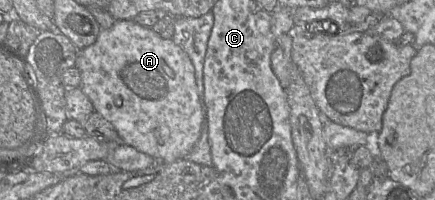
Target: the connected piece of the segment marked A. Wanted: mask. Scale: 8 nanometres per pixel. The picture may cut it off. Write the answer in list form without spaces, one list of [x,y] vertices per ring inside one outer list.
[[[115,20],[110,28],[100,30],[93,44],[78,50],[75,67],[80,72],[80,89],[91,101],[94,111],[114,126],[122,143],[148,154],[157,163],[187,159],[200,138],[205,107],[198,95],[193,63],[172,39],[164,39],[134,20]]]

